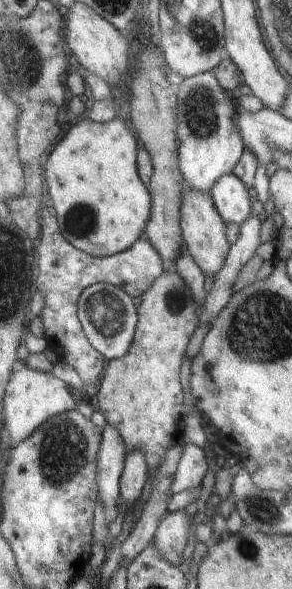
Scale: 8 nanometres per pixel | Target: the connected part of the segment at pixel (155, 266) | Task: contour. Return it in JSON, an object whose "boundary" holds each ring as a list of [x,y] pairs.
{"boundary":[[[47,207],[43,216],[43,239],[40,240],[37,264],[36,287],[45,296],[45,306],[41,314],[45,323],[45,339],[49,347],[57,353],[63,363],[71,364],[81,372],[87,383],[103,383],[109,359],[95,347],[84,328],[79,315],[80,299],[83,292],[95,284],[108,282],[122,287],[133,297],[144,297],[154,287],[165,271],[165,261],[154,243],[141,238],[130,250],[100,258],[79,249],[63,235],[62,224],[56,209]]]}

